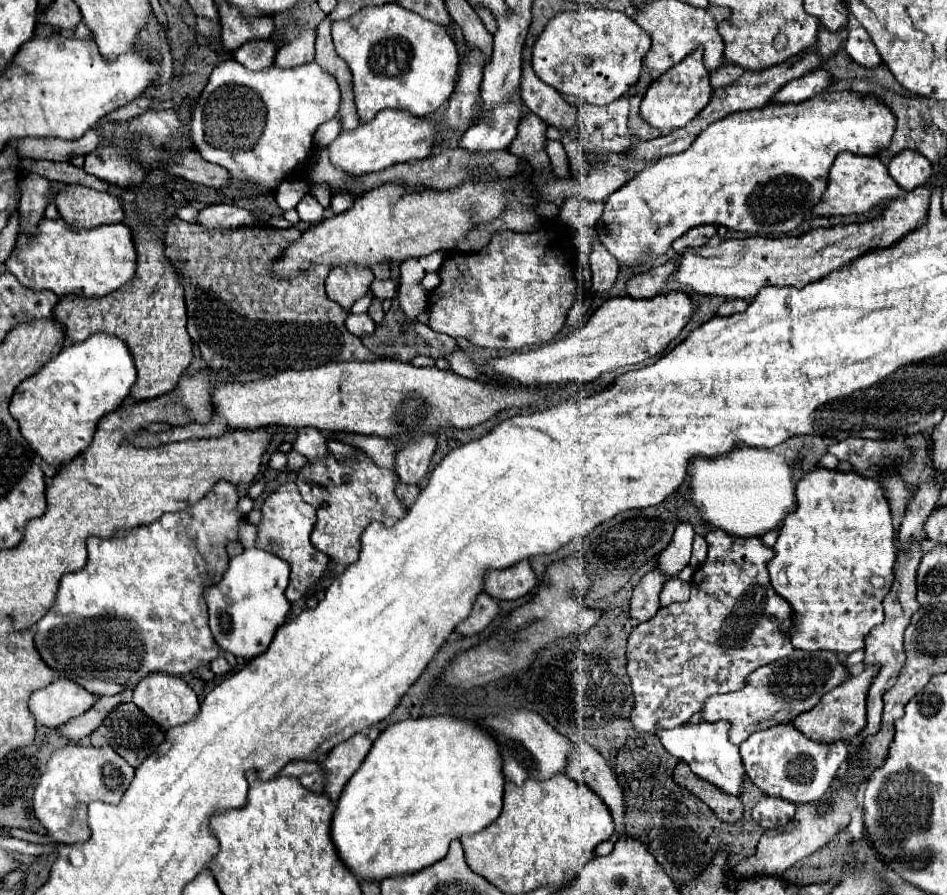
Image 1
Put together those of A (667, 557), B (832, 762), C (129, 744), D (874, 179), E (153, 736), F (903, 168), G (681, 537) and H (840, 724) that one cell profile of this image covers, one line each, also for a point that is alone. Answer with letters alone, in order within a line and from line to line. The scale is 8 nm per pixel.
A G
B
C E
D
F
H

